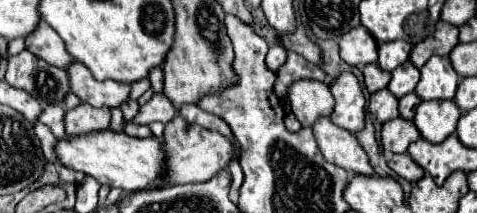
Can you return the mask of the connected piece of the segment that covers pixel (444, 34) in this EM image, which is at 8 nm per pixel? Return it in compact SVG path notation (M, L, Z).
M438 22L436 24L436 30L430 38L418 42L412 52L410 52L410 62L416 66L416 68L422 68L426 64L426 60L434 54L438 56L448 56L450 50L458 44L458 28L452 26L452 24L446 24L446 22Z

